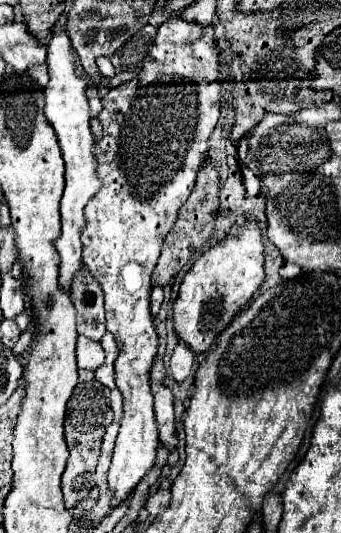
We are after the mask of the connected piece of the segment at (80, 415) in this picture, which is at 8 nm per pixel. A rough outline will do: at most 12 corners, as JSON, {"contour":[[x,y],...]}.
{"contour":[[77,383],[67,403],[67,509],[95,485],[109,389]]}

